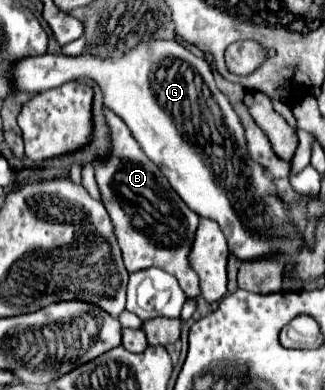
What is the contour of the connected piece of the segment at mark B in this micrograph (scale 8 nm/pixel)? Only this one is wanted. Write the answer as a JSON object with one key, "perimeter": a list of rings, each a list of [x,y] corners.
{"perimeter":[[[108,109],[106,121],[112,135],[112,153],[108,161],[98,161],[94,169],[104,207],[114,223],[126,269],[134,273],[148,267],[160,267],[178,279],[188,297],[200,297],[200,279],[196,271],[190,269],[188,261],[200,217],[188,211],[188,205],[176,195],[176,191],[172,191],[172,187],[168,187],[160,169],[144,155],[144,151],[140,151],[140,145],[132,139],[128,127],[124,127],[124,123],[120,123],[120,119]]]}

